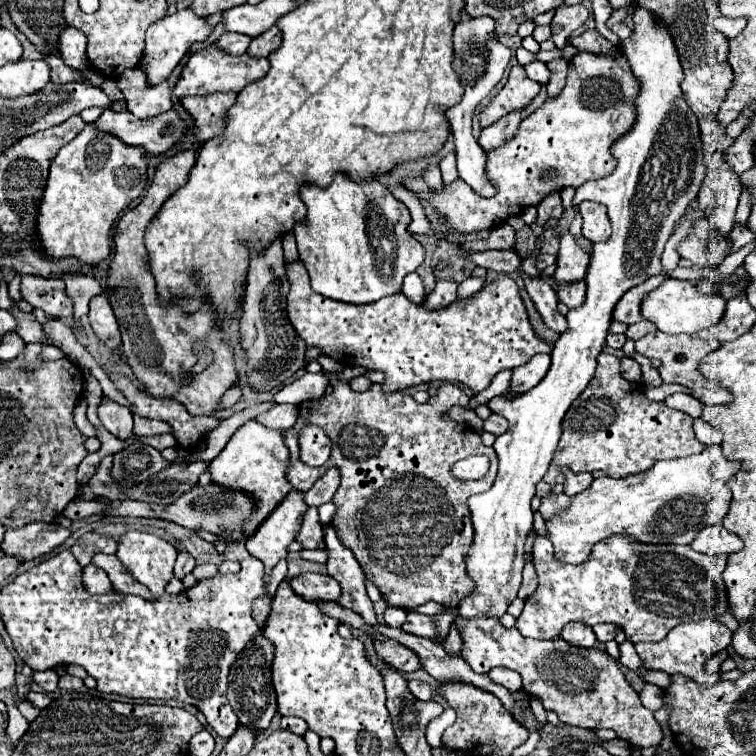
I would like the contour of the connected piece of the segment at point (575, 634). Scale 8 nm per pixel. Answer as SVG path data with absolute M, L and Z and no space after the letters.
M579 623L567 625L567 627L563 629L563 633L561 633L561 639L565 639L567 643L571 643L571 645L575 645L575 647L585 647L585 649L591 649L591 647L595 647L595 643L597 643L591 627L579 625Z

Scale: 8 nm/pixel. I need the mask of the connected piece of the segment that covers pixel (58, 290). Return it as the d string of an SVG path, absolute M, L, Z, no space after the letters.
M23 275L21 297L33 309L43 309L47 315L53 315L57 319L73 315L73 305L65 293L65 281L61 279Z

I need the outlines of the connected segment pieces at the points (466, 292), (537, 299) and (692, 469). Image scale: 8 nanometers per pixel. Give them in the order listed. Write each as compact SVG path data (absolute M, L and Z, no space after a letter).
M469 277L458 285L457 299L470 297L480 291L484 285L484 280L477 277Z
M525 273L521 275L523 275L525 289L529 291L529 297L533 299L533 303L537 305L537 311L541 313L545 325L555 329L557 333L563 333L563 329L567 329L567 323L565 323L565 317L557 311L557 295L553 287L541 277L529 277Z
M717 445L683 459L657 461L651 469L635 477L599 477L591 483L589 491L573 497L571 507L563 511L561 517L545 523L555 555L565 563L583 563L593 545L613 533L625 533L643 543L689 545L701 529L719 525L727 515L727 481L739 473L739 469L741 463L729 461Z

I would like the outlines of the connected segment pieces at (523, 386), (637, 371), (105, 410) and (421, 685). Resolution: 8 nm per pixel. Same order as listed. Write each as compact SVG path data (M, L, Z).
M543 353L533 355L525 365L513 369L511 389L515 389L517 393L525 393L525 391L533 389L547 375L549 365L551 365L549 355L543 355Z
M623 357L623 377L627 377L627 381L641 383L641 365L631 357Z
M103 397L99 407L97 407L99 419L103 423L103 427L113 433L119 439L127 439L133 431L133 413L129 411L129 407L119 405L117 401Z
M411 681L411 693L415 693L415 697L419 697L421 701L427 701L427 699L431 699L433 689L425 681Z

